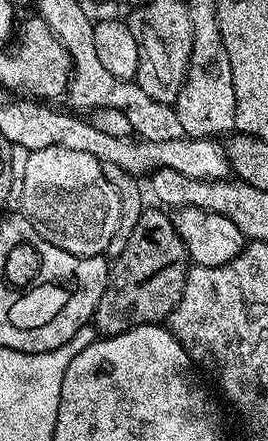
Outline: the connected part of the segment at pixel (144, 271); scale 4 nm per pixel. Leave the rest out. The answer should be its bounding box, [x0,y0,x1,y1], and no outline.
[93,207,189,337]

